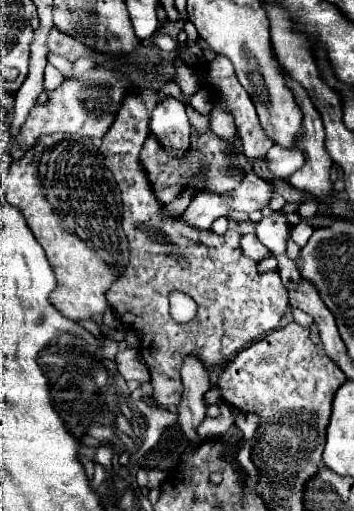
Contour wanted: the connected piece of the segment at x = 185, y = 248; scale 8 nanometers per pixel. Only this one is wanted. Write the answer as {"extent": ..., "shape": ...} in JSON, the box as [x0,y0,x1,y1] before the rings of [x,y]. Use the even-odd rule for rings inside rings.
{"extent":[99,91,289,409],"shape":[[[127,91],[121,109],[115,115],[115,123],[105,133],[99,149],[105,159],[105,165],[121,187],[123,231],[131,247],[131,263],[123,277],[111,287],[111,291],[107,291],[107,301],[115,315],[121,319],[121,323],[141,337],[141,357],[149,365],[151,383],[155,387],[153,399],[159,405],[165,405],[167,409],[175,409],[181,403],[183,395],[183,381],[179,373],[183,359],[189,355],[197,355],[197,359],[205,365],[207,371],[211,371],[219,363],[227,363],[229,357],[235,357],[253,339],[269,335],[273,329],[279,327],[285,311],[289,309],[289,291],[285,289],[279,277],[279,269],[261,273],[257,263],[243,255],[239,245],[241,233],[229,229],[225,235],[215,235],[213,231],[201,231],[197,227],[187,225],[179,215],[163,215],[163,205],[155,197],[149,175],[139,161],[139,151],[149,133],[149,111],[143,103],[141,93]],[[173,291],[181,291],[197,303],[197,315],[189,323],[177,323],[171,317],[169,293]]]}

